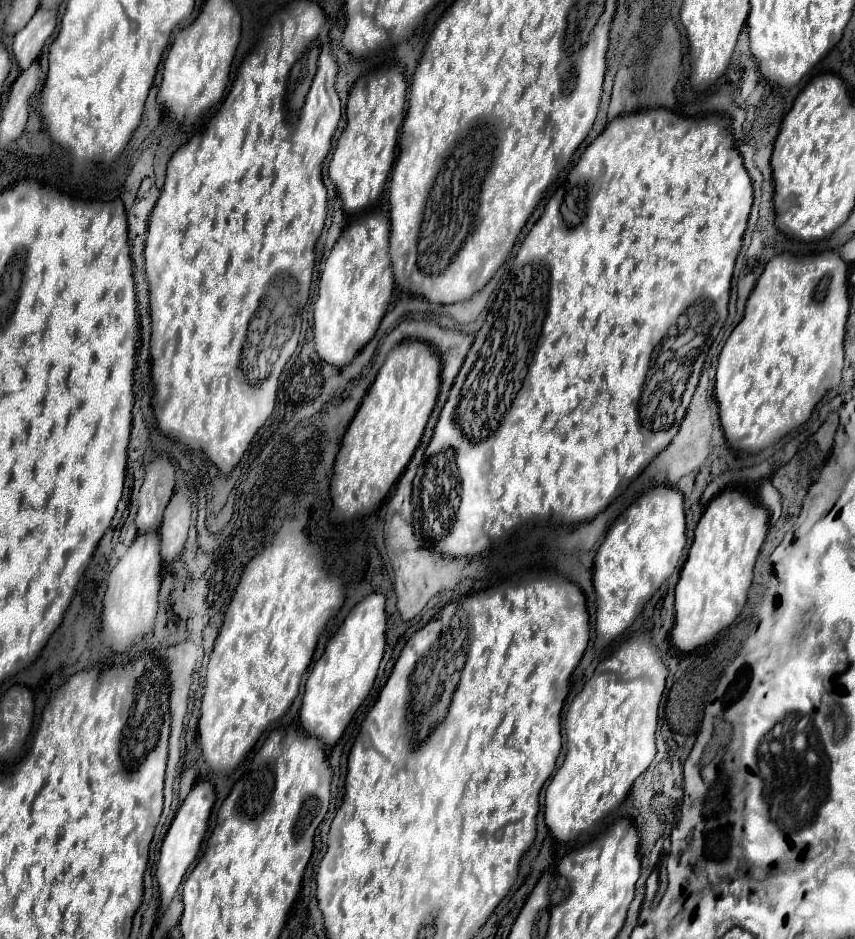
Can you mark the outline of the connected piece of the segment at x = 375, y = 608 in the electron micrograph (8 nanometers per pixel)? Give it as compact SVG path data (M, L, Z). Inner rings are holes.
M370 594L356 604L338 632L326 644L324 654L314 664L308 680L306 694L300 708L300 722L310 736L318 736L326 746L334 746L344 734L354 712L368 696L382 654L386 648L386 612L384 594Z

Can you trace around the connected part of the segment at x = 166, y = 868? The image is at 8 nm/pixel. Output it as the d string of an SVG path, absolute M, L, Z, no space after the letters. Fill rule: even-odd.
M198 780L194 784L194 788L190 790L190 794L184 798L180 810L176 812L176 818L174 818L170 830L166 832L166 838L164 838L162 848L160 848L158 868L156 868L156 880L158 880L158 888L160 888L160 910L164 910L170 904L170 900L174 898L174 894L182 882L182 876L186 874L186 870L190 868L190 864L198 856L198 850L202 846L204 834L208 828L208 818L210 818L214 800L216 800L214 786L206 780Z

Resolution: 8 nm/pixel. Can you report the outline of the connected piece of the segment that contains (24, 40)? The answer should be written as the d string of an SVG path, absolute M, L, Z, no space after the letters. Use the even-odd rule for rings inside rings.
M38 8L36 14L30 18L30 22L14 36L12 48L20 70L28 68L28 64L32 64L32 60L40 56L44 42L52 36L56 28L56 18L58 18L56 8L52 10Z

